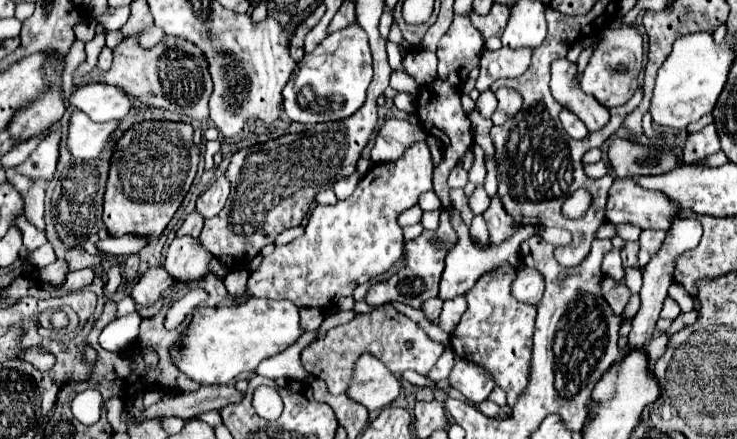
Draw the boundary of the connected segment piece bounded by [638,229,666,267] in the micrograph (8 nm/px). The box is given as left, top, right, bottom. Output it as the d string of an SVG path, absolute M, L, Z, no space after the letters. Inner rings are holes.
M660 229L642 231L642 235L640 235L640 255L638 255L640 267L644 267L652 259L654 251L658 251L658 247L662 245L662 235L666 235L666 233L660 231Z

